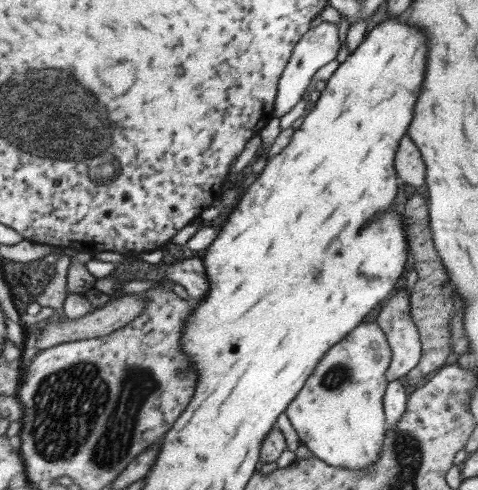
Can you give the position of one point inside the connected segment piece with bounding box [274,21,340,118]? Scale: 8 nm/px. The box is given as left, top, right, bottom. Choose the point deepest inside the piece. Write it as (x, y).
(320, 45)

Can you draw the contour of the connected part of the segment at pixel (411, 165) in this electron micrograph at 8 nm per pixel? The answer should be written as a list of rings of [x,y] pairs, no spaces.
[[[407,134],[397,144],[393,166],[396,176],[401,178],[404,184],[422,190],[425,178],[424,159]]]

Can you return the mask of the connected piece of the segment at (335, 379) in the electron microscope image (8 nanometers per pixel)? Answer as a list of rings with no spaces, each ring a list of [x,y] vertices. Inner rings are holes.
[[[363,322],[343,344],[335,344],[319,360],[315,376],[307,380],[298,398],[286,410],[302,444],[313,457],[323,460],[327,466],[347,468],[355,473],[369,471],[379,460],[387,427],[382,398],[388,383],[385,371],[390,357],[391,348],[379,325]]]

